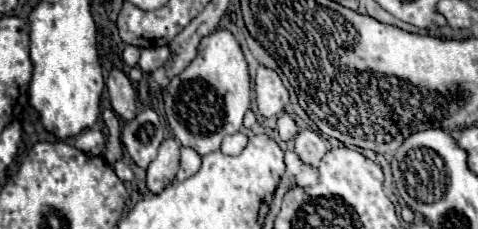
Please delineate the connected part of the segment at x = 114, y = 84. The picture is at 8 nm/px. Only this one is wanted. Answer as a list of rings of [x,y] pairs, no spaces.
[[[114,68],[108,76],[108,94],[110,94],[110,102],[112,102],[112,108],[114,112],[124,118],[126,122],[134,120],[136,114],[138,114],[138,108],[136,108],[136,92],[128,80],[128,76]]]

